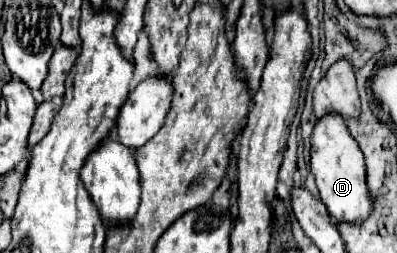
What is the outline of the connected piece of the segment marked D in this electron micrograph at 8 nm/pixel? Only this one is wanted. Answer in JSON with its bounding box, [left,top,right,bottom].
[309,114,375,224]

